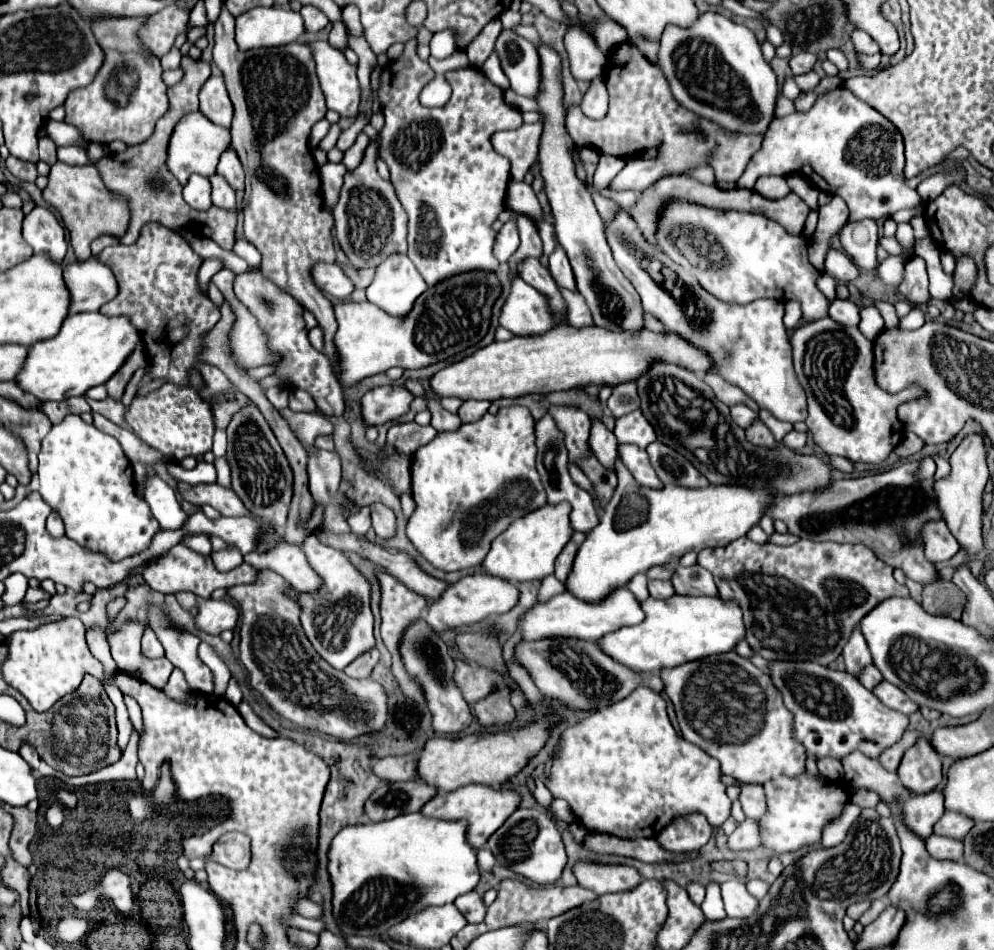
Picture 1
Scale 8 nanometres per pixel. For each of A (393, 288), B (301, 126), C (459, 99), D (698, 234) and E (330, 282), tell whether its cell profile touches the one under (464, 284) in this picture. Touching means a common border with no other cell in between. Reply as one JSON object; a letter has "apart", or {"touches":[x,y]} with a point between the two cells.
{"A":{"touches":[389,313]},"B":{"touches":[335,332]},"C":{"touches":[460,273]},"D":"apart","E":{"touches":[344,300]}}

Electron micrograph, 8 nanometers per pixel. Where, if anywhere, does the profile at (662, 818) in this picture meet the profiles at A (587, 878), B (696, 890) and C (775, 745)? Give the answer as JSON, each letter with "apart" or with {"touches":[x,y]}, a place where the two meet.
{"A":"apart","B":"apart","C":{"touches":[702,750]}}

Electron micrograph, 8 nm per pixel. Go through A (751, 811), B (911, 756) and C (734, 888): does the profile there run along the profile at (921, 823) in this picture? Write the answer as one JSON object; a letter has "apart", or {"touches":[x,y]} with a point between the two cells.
{"A":"apart","B":{"touches":[925,792]},"C":"apart"}

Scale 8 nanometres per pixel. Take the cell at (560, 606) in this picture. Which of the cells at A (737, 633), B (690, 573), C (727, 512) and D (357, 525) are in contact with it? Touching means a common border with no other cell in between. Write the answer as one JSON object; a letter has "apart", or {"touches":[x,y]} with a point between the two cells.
{"A":{"touches":[626,625]},"B":"apart","C":{"touches":[593,601]},"D":"apart"}

